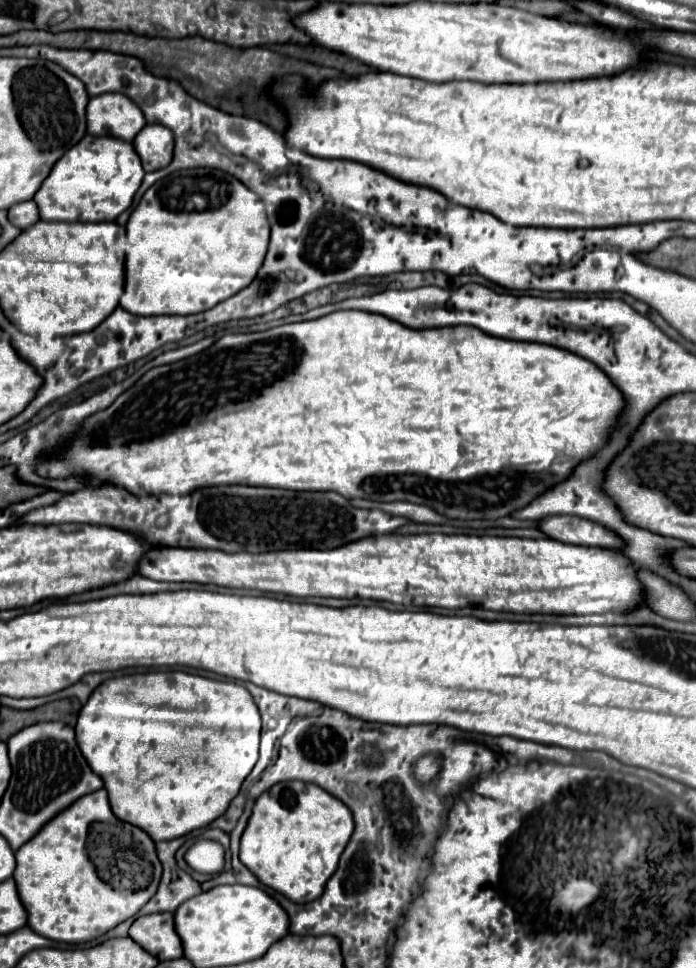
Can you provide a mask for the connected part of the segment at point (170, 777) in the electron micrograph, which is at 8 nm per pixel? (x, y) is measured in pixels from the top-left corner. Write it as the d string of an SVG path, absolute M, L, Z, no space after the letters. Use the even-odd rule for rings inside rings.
M144 672L144 674L126 674L118 678L104 680L88 698L84 708L78 714L76 722L76 742L86 758L86 762L92 766L94 774L100 774L104 780L104 788L108 790L108 800L112 806L112 812L116 818L134 824L142 828L154 842L160 840L174 840L178 836L184 836L196 828L208 826L212 820L216 820L224 810L228 808L230 800L238 794L242 782L252 772L256 760L258 760L258 744L260 744L260 714L256 704L252 702L252 696L244 686L238 686L234 682L220 682L210 680L202 676L194 676L188 672Z

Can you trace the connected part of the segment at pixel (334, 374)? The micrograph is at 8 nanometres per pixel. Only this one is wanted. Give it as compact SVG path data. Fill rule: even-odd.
M338 310L316 320L284 324L264 332L226 334L208 350L192 358L148 370L132 388L120 394L120 398L108 410L104 410L104 414L96 414L96 418L88 420L84 434L80 434L76 444L72 444L72 450L68 450L68 458L64 462L48 462L48 466L40 466L38 472L46 478L88 474L94 478L92 486L116 482L118 486L128 486L128 490L134 494L188 494L200 486L218 484L248 484L288 490L336 490L344 498L368 498L378 502L406 500L424 504L448 518L496 520L522 510L538 496L546 494L560 482L566 482L578 464L594 458L608 444L612 432L620 426L624 410L626 400L618 386L610 382L610 378L598 366L594 366L594 362L584 360L570 350L536 342L502 340L488 336L474 326L412 330L380 314Z

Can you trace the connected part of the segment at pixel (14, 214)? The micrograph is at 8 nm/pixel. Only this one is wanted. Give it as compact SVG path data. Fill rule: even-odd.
M28 200L28 202L20 202L18 206L12 206L8 210L8 220L10 220L10 224L14 224L20 230L26 230L28 226L36 224L38 222L36 202L34 200Z

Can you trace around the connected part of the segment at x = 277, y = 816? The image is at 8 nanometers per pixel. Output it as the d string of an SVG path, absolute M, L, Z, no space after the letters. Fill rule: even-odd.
M298 780L280 782L256 800L256 804L252 808L252 816L240 838L240 862L264 886L284 894L288 900L292 900L296 904L306 904L306 902L316 900L324 892L328 878L338 868L338 858L344 852L352 830L354 830L352 812L338 798L330 796L322 788L316 788L314 784L306 784L306 782L298 782Z

